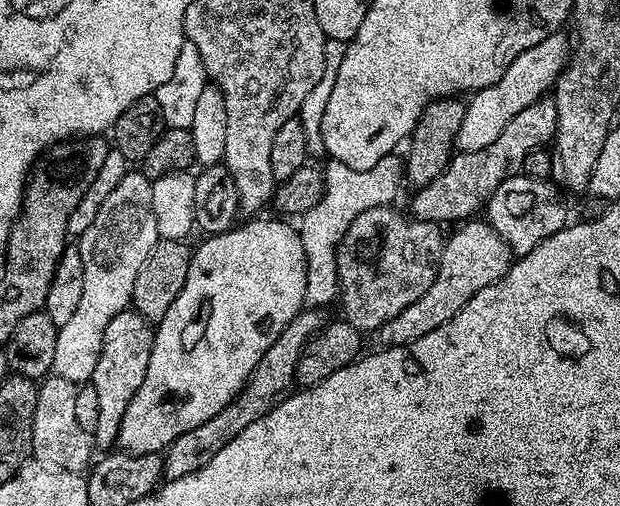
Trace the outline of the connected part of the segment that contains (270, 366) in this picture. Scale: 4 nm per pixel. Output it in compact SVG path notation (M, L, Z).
M315 308L300 310L293 320L289 320L289 324L285 324L285 332L281 332L281 336L277 336L277 340L269 344L265 356L257 360L257 368L253 368L241 393L225 408L221 408L221 412L217 412L213 420L205 420L205 424L193 428L193 432L185 432L177 436L177 440L173 440L173 444L162 455L163 478L166 481L172 482L181 476L189 476L189 472L197 472L197 468L205 468L205 464L209 464L209 460L213 460L213 456L217 456L217 452L221 452L221 448L225 448L225 444L233 440L233 436L245 432L249 424L261 420L261 416L273 412L273 408L291 397L297 386L297 360L308 340L324 325L325 318L319 314L322 313Z

